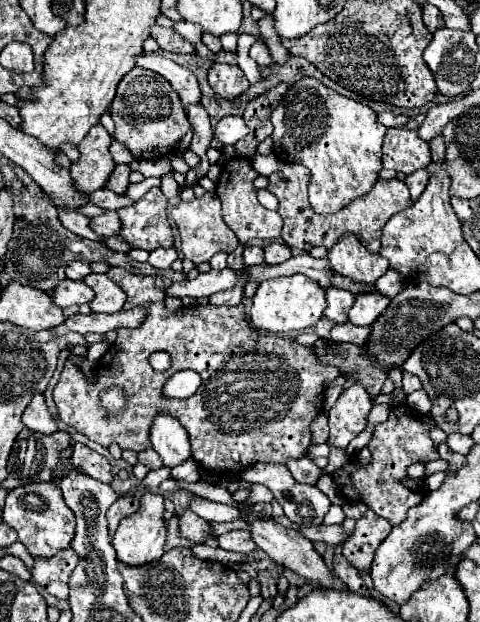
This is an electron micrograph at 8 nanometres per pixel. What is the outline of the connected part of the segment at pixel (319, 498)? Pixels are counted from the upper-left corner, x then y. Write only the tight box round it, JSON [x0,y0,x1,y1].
[242,463,330,527]

